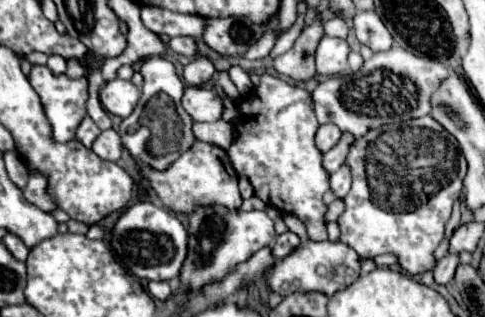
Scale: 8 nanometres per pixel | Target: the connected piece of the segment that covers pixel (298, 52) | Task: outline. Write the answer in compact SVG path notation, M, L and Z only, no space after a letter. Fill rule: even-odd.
M316 19L310 27L306 27L300 33L300 37L296 39L294 47L288 53L282 53L280 57L274 59L274 69L278 71L278 75L294 83L306 83L314 79L316 77L314 51L322 35L324 35L322 23L320 19Z

